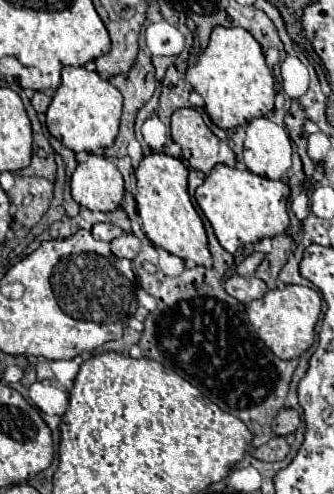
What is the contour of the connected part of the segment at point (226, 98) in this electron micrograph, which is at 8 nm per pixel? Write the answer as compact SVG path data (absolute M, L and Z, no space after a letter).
M215 27L209 45L195 67L187 69L187 81L199 95L203 95L211 121L221 129L243 125L249 119L265 117L273 111L273 75L265 65L261 45L243 27Z

